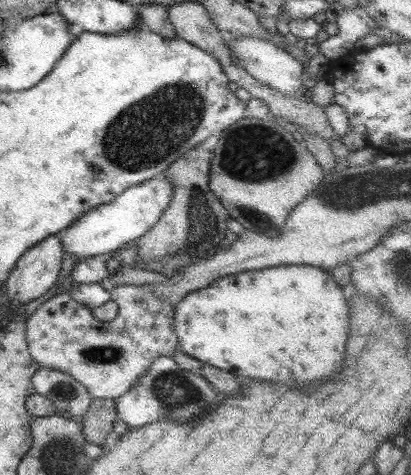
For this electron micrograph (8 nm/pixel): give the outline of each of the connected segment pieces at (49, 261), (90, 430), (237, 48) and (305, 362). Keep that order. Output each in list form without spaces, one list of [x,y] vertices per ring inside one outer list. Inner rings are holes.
[[[58,233],[41,239],[37,244],[29,247],[19,260],[15,263],[14,269],[4,280],[3,292],[8,300],[8,304],[28,303],[29,301],[41,296],[54,286],[60,269],[62,255],[62,240]]]
[[[92,399],[89,408],[79,419],[87,443],[102,446],[104,438],[116,419],[116,399]]]
[[[226,37],[225,48],[230,51],[230,54],[235,55],[240,66],[243,66],[245,72],[259,83],[280,92],[285,96],[290,96],[294,92],[307,91],[309,84],[302,77],[303,68],[301,63],[291,57],[287,51],[275,47],[273,43],[259,40],[251,37],[239,37],[233,39]]]
[[[279,265],[261,270],[223,275],[211,280],[211,284],[204,286],[204,288],[185,294],[175,303],[173,328],[180,344],[179,350],[204,365],[213,366],[219,370],[225,370],[225,372],[235,372],[235,374],[243,372],[247,378],[277,382],[277,384],[291,386],[291,388],[309,388],[311,384],[329,380],[333,374],[337,374],[343,368],[343,352],[345,352],[345,340],[347,340],[347,330],[349,330],[349,318],[347,318],[345,298],[341,296],[341,288],[337,286],[331,273],[314,266]]]

